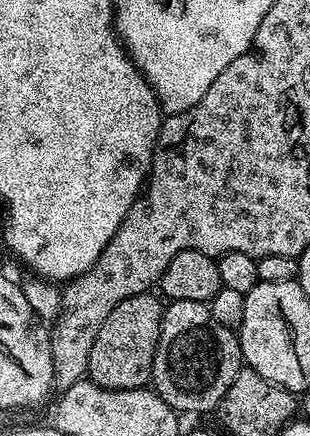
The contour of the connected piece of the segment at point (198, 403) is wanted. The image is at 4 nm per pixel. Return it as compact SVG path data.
M194 300L169 301L164 308L164 319L158 336L158 344L154 352L151 385L160 398L170 404L177 412L185 410L188 414L204 414L207 410L215 411L219 407L222 396L226 396L226 388L234 381L234 376L242 369L240 356L240 339L218 320L214 320L211 309L205 303Z

